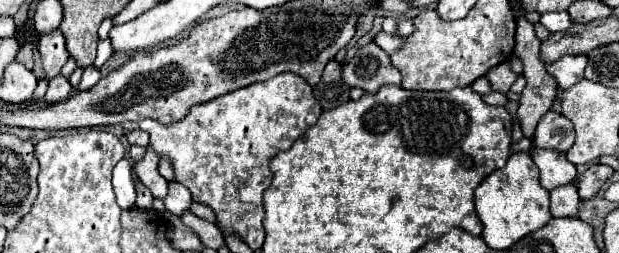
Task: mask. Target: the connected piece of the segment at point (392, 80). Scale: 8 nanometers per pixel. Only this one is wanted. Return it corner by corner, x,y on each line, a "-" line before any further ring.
369,42
343,66
343,80
351,88
363,88
365,92
375,94
381,86
401,84
401,74
391,64
385,50
375,42

